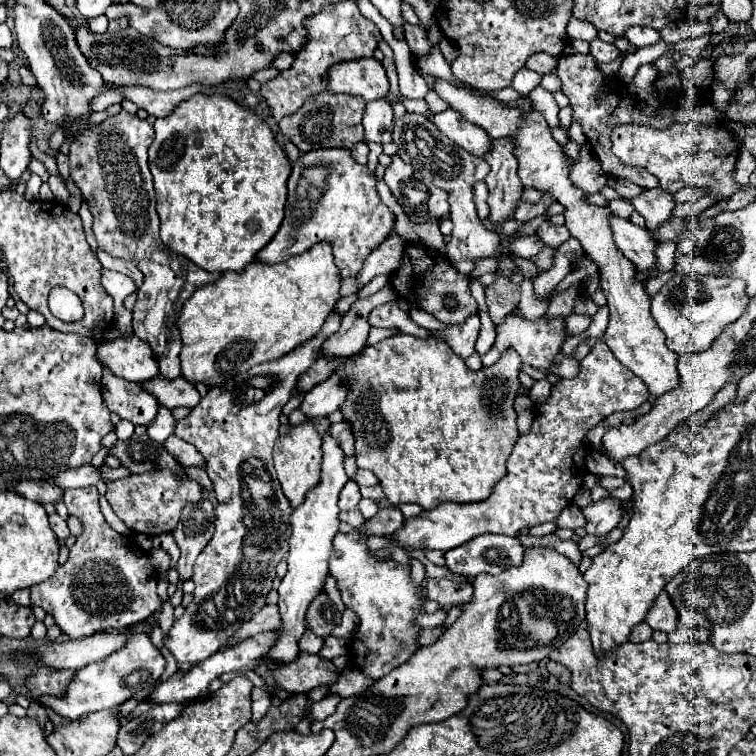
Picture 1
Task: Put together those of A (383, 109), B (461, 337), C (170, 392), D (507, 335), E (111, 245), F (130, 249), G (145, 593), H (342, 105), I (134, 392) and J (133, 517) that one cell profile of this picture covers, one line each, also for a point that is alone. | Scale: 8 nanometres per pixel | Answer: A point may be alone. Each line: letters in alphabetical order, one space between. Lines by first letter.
A
B
C
D
E F
G
H
I
J

